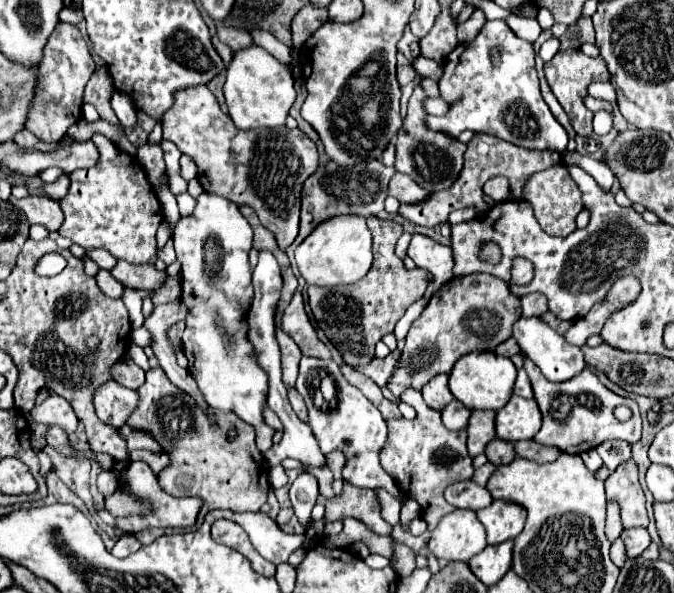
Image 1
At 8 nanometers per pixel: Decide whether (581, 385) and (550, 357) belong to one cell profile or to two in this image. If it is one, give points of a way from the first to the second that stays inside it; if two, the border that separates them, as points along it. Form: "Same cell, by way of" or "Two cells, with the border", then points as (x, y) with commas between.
Two cells, with the border (527, 358), (536, 363), (537, 367), (543, 372), (543, 375), (552, 382), (563, 382), (575, 378), (575, 375), (578, 375), (586, 367)

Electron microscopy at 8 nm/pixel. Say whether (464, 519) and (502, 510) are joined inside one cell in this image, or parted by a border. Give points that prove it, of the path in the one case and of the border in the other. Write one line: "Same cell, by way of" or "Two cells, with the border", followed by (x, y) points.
Two cells, with the border (476, 512), (479, 521), (483, 524), (484, 530), (486, 531), (486, 540), (488, 545)

